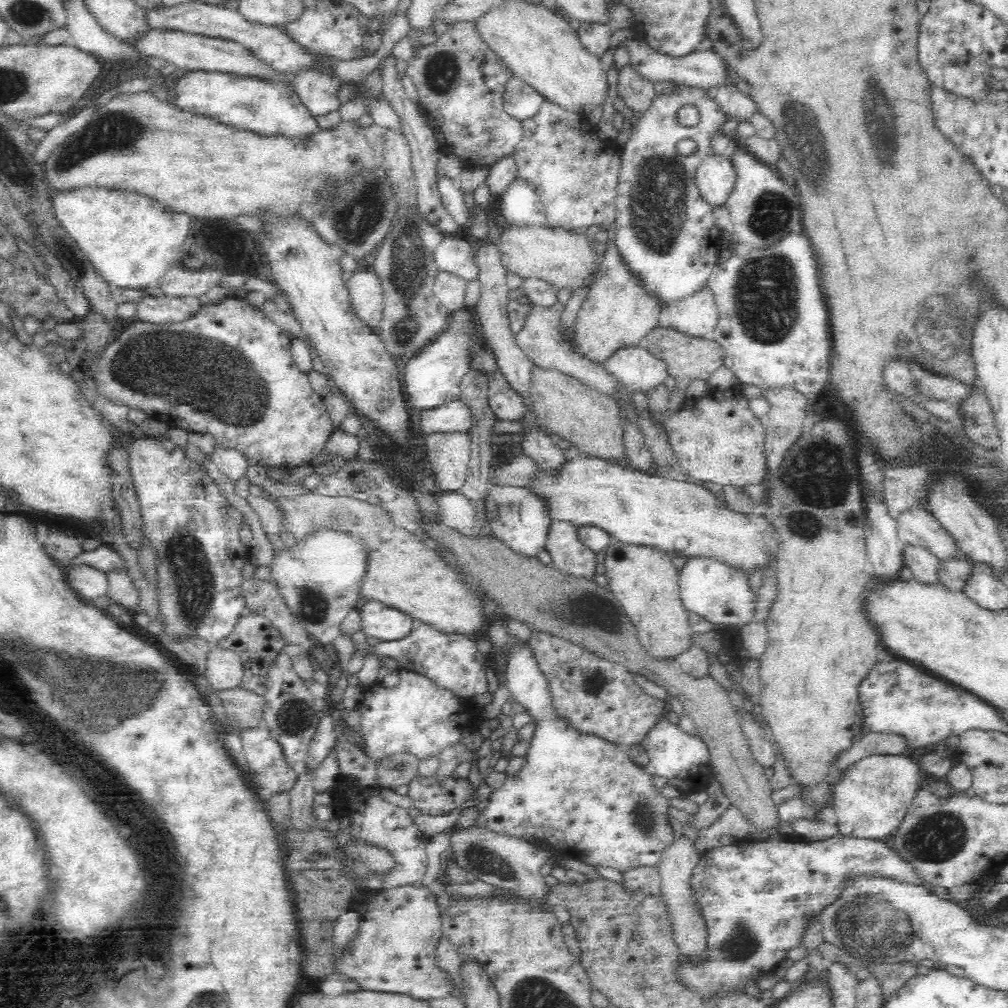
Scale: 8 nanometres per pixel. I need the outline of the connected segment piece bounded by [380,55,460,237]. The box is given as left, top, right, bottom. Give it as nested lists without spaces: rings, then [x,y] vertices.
[[[391,55],[384,60],[385,67],[380,77],[384,82],[382,98],[385,100],[385,103],[391,106],[392,111],[399,119],[399,124],[402,126],[402,131],[406,133],[406,139],[408,139],[411,147],[411,168],[417,178],[417,187],[414,190],[417,199],[416,209],[421,216],[425,218],[428,224],[438,230],[440,235],[453,237],[454,234],[458,234],[460,225],[448,214],[441,199],[438,187],[440,178],[438,178],[436,173],[440,154],[439,145],[419,105],[412,102],[406,96],[406,93],[404,93],[404,87],[401,85],[400,77],[398,77],[395,72],[395,59],[396,58]]]

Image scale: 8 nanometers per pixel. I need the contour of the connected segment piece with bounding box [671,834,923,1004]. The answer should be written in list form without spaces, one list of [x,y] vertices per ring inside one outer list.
[[[842,834],[834,835],[831,838],[822,841],[805,841],[803,839],[797,842],[791,841],[771,841],[769,838],[760,840],[736,839],[731,844],[718,845],[716,848],[702,851],[696,867],[693,868],[690,878],[686,880],[687,898],[690,903],[698,910],[698,915],[702,919],[703,930],[706,931],[706,940],[702,944],[702,949],[699,952],[688,953],[678,952],[675,957],[674,968],[671,969],[671,974],[674,975],[674,982],[678,986],[686,988],[688,991],[694,992],[700,999],[706,999],[714,1004],[718,1004],[724,998],[729,998],[732,995],[746,994],[744,990],[750,984],[757,984],[761,976],[773,973],[779,962],[784,958],[789,958],[789,952],[793,948],[798,948],[805,938],[809,924],[819,922],[819,916],[823,913],[825,908],[828,908],[832,903],[841,898],[841,894],[858,878],[891,878],[894,880],[910,882],[914,885],[923,885],[918,878],[911,865],[908,864],[896,851],[886,846],[882,839],[874,840],[870,838],[858,838],[856,836],[846,836]]]

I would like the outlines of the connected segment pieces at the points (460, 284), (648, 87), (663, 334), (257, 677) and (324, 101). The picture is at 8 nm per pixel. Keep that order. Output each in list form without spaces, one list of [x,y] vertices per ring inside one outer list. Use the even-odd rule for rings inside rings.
[[[438,270],[434,278],[433,293],[447,311],[453,313],[464,308],[467,281],[454,272]]]
[[[630,65],[625,66],[619,72],[617,92],[626,103],[627,108],[632,109],[635,114],[644,113],[656,94],[653,82],[632,70]]]
[[[656,327],[642,339],[641,344],[648,348],[654,356],[665,362],[667,372],[678,382],[678,384],[675,384],[676,388],[672,388],[672,392],[669,394],[670,398],[666,412],[676,412],[676,410],[682,409],[680,408],[682,406],[682,402],[680,402],[682,394],[678,394],[678,392],[684,392],[684,390],[680,390],[680,388],[682,386],[688,386],[690,380],[694,380],[694,378],[709,379],[710,374],[718,366],[724,365],[726,356],[724,347],[718,344],[714,338],[707,336],[688,336],[672,327]]]
[[[252,612],[248,616],[240,616],[232,632],[226,636],[222,636],[222,638],[218,638],[216,646],[234,652],[240,658],[243,667],[243,676],[239,686],[262,697],[266,690],[266,672],[268,672],[277,652],[286,643],[280,638],[278,630],[276,630],[268,618],[264,617],[262,613]]]
[[[330,62],[303,65],[290,74],[291,83],[314,117],[327,116],[342,108],[340,86],[344,83]]]

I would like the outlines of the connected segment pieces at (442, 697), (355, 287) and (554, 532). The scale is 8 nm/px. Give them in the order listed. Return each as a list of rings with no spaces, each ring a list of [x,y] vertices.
[[[402,669],[398,672],[400,679],[396,686],[388,688],[380,683],[372,684],[364,690],[359,705],[355,708],[360,712],[362,737],[364,740],[364,752],[375,759],[396,754],[396,752],[411,752],[419,759],[438,756],[440,750],[444,750],[450,744],[458,743],[462,732],[478,729],[478,716],[480,708],[475,708],[468,700],[458,698],[453,692],[446,688],[439,688],[427,676]]]
[[[362,270],[346,276],[345,280],[351,307],[364,322],[365,326],[374,328],[380,322],[383,312],[383,288],[374,272]]]
[[[553,520],[545,548],[558,570],[588,580],[597,575],[596,552],[580,540],[577,527],[567,520]]]

